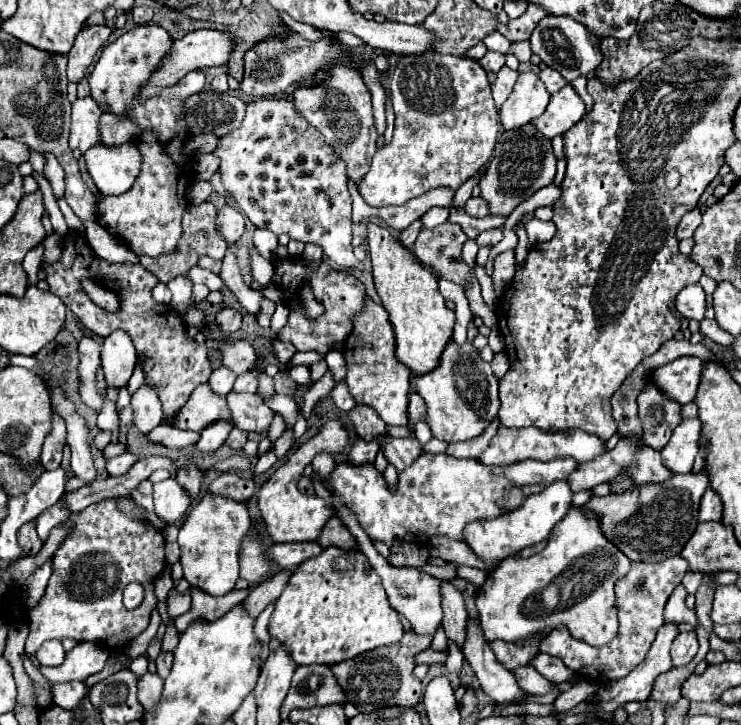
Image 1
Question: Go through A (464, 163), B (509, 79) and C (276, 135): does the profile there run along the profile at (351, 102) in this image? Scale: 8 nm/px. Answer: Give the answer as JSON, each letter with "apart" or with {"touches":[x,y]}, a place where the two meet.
{"A":{"touches":[369,166]},"B":"apart","C":{"touches":[323,137]}}

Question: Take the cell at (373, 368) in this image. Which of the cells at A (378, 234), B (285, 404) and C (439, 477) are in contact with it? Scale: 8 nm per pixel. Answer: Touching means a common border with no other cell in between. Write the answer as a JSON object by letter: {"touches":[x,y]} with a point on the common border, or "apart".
{"A":{"touches":[394,341]},"B":"apart","C":"apart"}

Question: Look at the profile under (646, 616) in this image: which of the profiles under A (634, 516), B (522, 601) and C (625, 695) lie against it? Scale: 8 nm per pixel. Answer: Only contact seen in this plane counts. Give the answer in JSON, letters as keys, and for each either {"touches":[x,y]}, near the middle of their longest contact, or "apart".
{"A":{"touches":[655,561]},"B":{"touches":[617,618]},"C":{"touches":[638,663]}}

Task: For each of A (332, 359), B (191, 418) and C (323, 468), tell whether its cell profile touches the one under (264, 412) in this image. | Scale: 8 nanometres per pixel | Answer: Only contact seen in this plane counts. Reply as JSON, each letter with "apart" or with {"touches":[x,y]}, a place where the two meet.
{"A":"apart","B":{"touches":[230,410]},"C":"apart"}

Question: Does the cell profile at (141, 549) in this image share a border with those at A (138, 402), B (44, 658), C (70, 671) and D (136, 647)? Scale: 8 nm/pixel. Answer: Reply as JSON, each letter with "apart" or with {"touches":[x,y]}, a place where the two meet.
{"A":"apart","B":{"touches":[44,641]},"C":{"touches":[97,641]},"D":{"touches":[142,631]}}

